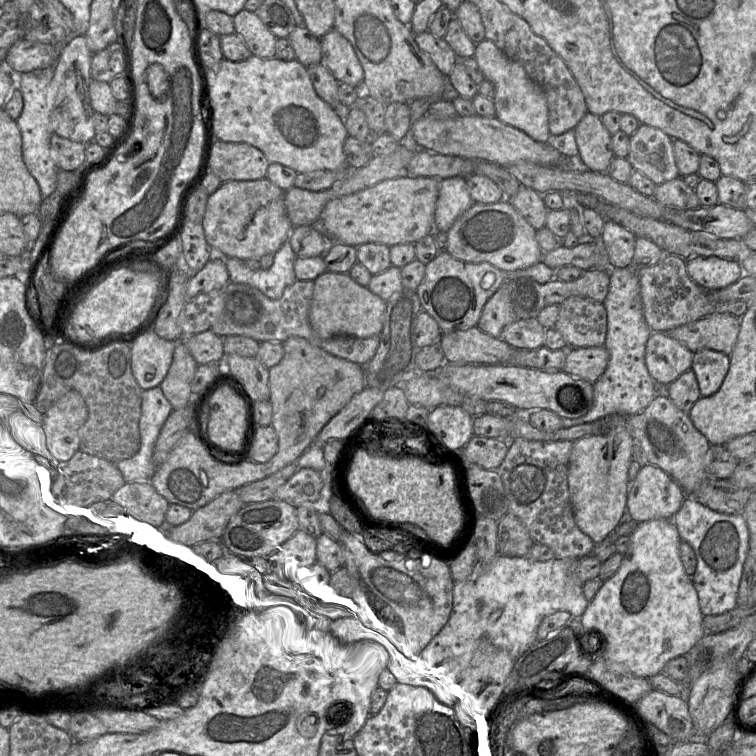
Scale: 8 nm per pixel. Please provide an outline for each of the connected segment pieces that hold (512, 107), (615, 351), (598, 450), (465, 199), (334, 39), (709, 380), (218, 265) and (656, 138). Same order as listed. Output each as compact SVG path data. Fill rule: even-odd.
M486 38L476 45L474 59L485 79L493 84L495 117L501 122L526 133L537 142L548 143L551 138L548 123L548 106L542 87L531 79L523 66L507 57L492 41Z
M636 268L610 270L610 284L603 302L607 312L607 334L604 347L609 353L608 365L602 376L593 383L593 403L582 417L562 419L562 428L597 421L611 415L635 415L643 411L659 393L659 387L645 364L647 340L652 333L647 325L640 296Z
M614 426L606 434L586 436L573 443L568 469L570 504L576 525L596 545L614 531L626 511L632 442L627 426Z
M466 178L440 179L435 210L435 230L448 232L456 219L473 204Z
M333 28L321 37L321 47L322 63L335 79L362 90L364 70L350 41Z
M702 349L693 354L691 369L697 378L702 397L716 393L729 370L730 356L711 349Z
M230 257L211 258L199 272L190 277L187 284L187 300L200 293L219 290L229 283L226 258Z
M640 124L630 136L626 159L634 170L641 172L656 185L679 177L673 139L662 130L647 124Z

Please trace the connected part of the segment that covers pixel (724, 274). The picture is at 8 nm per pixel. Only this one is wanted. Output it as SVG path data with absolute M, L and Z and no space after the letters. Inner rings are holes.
M698 256L686 259L689 277L706 291L725 288L743 276L738 260L716 256Z

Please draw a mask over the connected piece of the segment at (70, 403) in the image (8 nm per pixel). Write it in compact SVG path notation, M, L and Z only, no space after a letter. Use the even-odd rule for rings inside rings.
M76 390L68 391L47 409L42 427L50 452L61 463L67 463L80 450L79 429L87 417L85 400Z

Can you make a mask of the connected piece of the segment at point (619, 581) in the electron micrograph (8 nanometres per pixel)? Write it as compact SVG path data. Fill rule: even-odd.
M656 519L638 523L630 534L629 549L618 571L610 579L601 582L599 591L582 616L579 619L572 617L568 625L577 637L584 632L590 638L594 632L600 633L605 641L605 660L625 666L634 676L650 678L662 673L670 660L686 655L705 636L698 594L680 558L681 541L671 520Z

